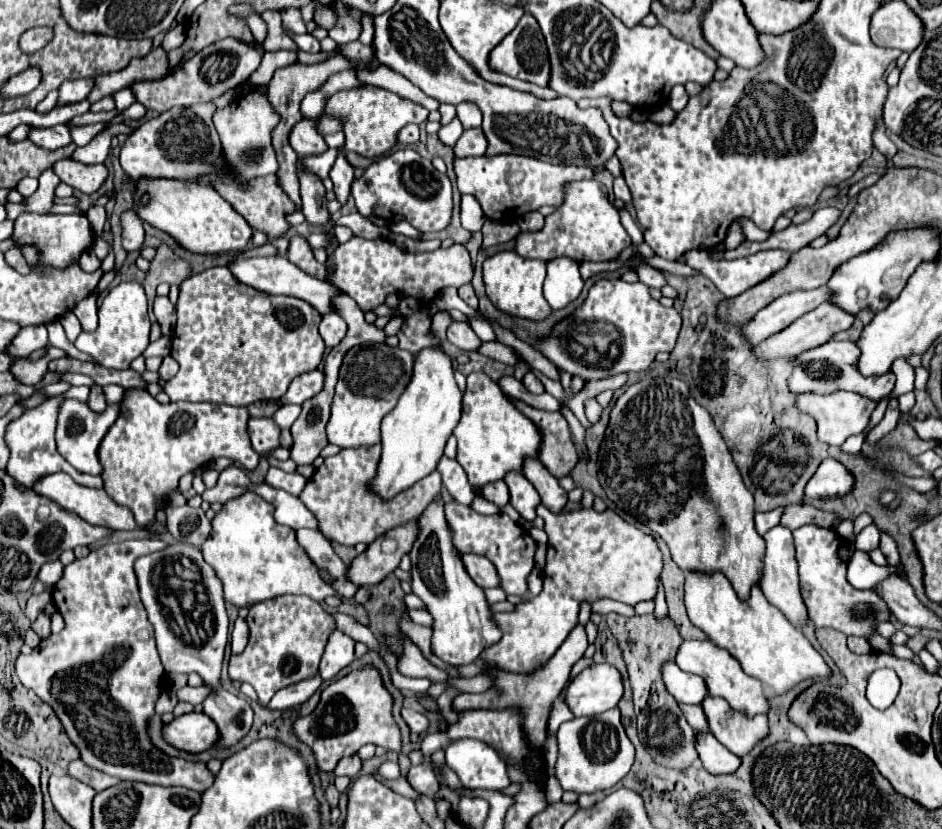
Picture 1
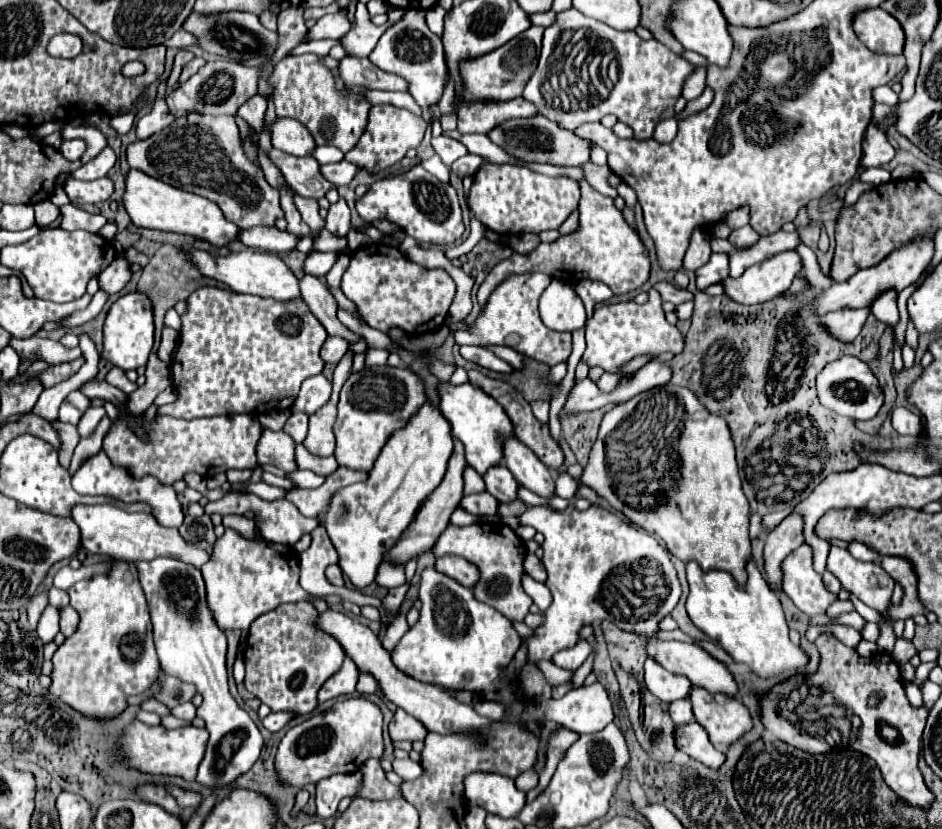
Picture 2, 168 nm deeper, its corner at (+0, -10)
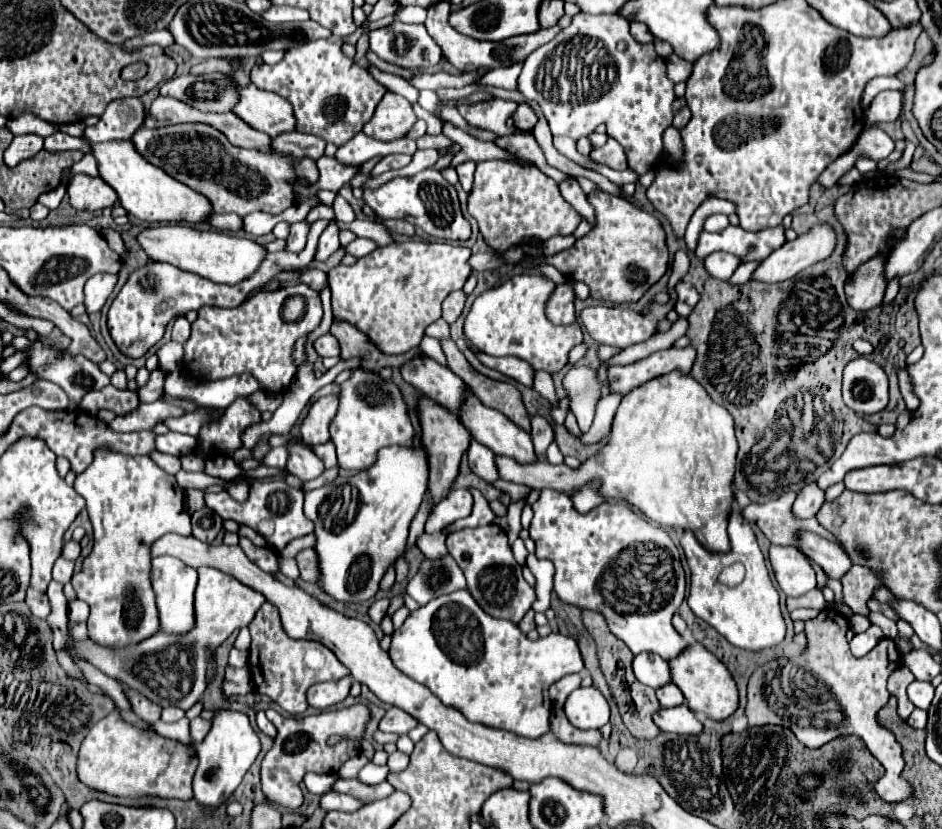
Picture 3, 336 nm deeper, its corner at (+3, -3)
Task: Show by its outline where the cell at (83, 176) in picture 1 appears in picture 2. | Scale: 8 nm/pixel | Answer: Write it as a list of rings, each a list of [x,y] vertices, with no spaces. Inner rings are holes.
[[[108,176],[98,178],[98,180],[92,180],[92,182],[68,178],[64,182],[64,190],[66,190],[70,202],[76,204],[76,206],[98,204],[98,202],[104,202],[104,200],[108,200],[112,196],[114,182]]]

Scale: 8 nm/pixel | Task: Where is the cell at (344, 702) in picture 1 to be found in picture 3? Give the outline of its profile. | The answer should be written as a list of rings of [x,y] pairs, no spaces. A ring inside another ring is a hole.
[[[351,705],[339,711],[327,711],[319,715],[307,715],[301,719],[283,717],[275,709],[267,709],[267,719],[277,727],[277,737],[273,743],[273,749],[265,755],[263,767],[261,767],[261,783],[263,793],[269,801],[285,807],[285,809],[297,809],[304,801],[304,796],[299,788],[303,781],[303,775],[313,773],[335,773],[347,759],[357,755],[357,739],[361,739],[363,729],[369,719],[369,709],[365,705]],[[331,735],[347,735],[349,739],[341,741],[335,747],[327,745],[327,739]]]

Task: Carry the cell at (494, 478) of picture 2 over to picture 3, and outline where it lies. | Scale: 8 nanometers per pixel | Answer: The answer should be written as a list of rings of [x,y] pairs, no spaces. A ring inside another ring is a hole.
[[[471,439],[469,449],[467,449],[467,457],[469,457],[469,467],[475,475],[479,475],[483,481],[491,483],[495,479],[499,479],[495,475],[495,453],[487,447],[483,447],[479,441]]]

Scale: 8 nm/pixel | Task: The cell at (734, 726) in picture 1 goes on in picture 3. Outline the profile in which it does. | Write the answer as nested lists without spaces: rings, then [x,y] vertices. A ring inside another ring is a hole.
[[[699,643],[689,645],[687,649],[683,649],[677,657],[669,661],[669,667],[671,667],[671,681],[685,695],[689,709],[703,711],[711,719],[727,719],[729,715],[735,713],[739,705],[735,681],[731,673],[727,671],[727,667],[713,653],[709,653],[703,645]]]

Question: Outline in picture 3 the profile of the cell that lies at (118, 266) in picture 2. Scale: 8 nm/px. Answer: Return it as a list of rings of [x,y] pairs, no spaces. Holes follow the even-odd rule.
[[[93,275],[85,283],[85,311],[87,313],[97,313],[105,305],[107,297],[111,295],[113,287],[117,283],[117,275]]]

